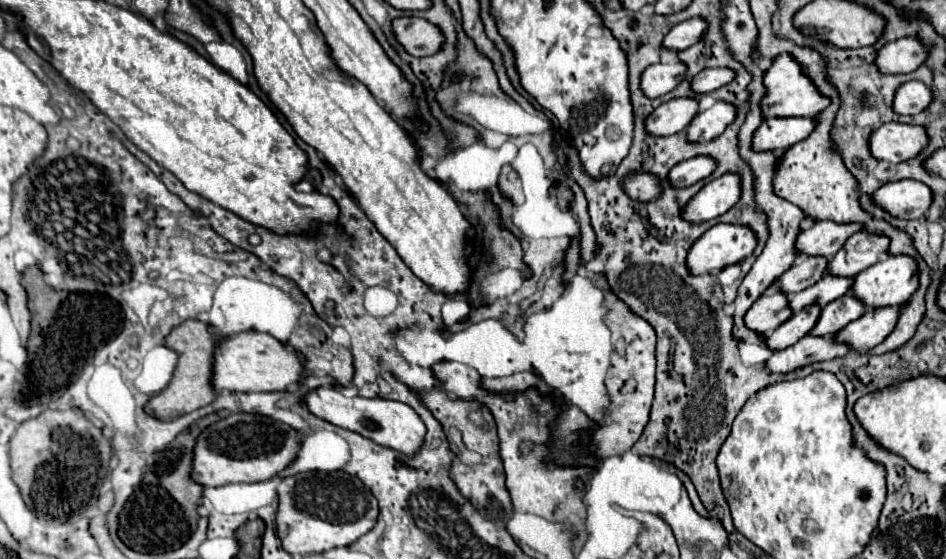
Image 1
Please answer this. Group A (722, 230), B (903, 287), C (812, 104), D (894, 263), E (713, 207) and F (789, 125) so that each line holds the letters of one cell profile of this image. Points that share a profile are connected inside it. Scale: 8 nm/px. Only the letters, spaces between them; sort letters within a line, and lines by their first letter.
A
B D
C
E
F

